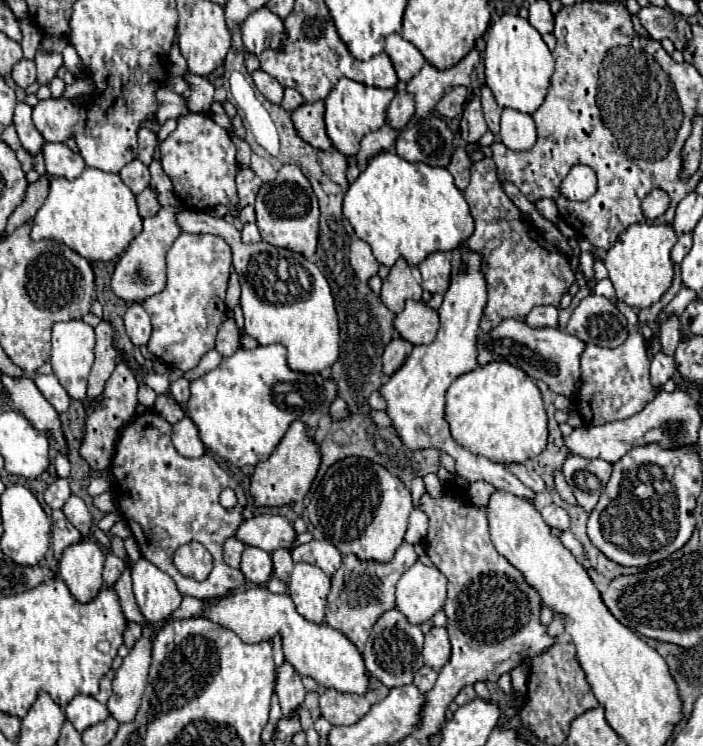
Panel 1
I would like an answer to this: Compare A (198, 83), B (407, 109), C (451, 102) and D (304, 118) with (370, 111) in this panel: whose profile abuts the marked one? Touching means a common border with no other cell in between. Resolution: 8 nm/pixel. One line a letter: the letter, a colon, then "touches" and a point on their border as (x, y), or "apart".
A: apart
B: touches (391, 102)
C: apart
D: touches (325, 125)

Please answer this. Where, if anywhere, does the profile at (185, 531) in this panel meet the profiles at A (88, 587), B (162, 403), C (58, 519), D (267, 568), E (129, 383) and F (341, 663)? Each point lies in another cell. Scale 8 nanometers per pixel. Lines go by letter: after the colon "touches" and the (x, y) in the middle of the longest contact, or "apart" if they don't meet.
A: apart
B: touches (162, 416)
C: apart
D: touches (243, 574)
E: touches (117, 440)
F: touches (223, 595)

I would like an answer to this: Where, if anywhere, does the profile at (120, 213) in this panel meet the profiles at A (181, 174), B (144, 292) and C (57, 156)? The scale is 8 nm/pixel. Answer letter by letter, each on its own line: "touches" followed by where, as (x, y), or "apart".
A: apart
B: touches (132, 239)
C: touches (67, 178)

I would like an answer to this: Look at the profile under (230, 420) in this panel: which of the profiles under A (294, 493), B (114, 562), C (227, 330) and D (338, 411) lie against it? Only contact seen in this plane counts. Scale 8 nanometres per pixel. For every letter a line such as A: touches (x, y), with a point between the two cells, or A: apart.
A: touches (283, 436)
B: apart
C: touches (232, 353)
D: touches (329, 405)

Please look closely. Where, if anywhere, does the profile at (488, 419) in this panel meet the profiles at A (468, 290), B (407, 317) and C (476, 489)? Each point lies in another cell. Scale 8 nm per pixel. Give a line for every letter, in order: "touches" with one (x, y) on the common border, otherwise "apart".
A: touches (449, 424)
B: apart
C: apart

